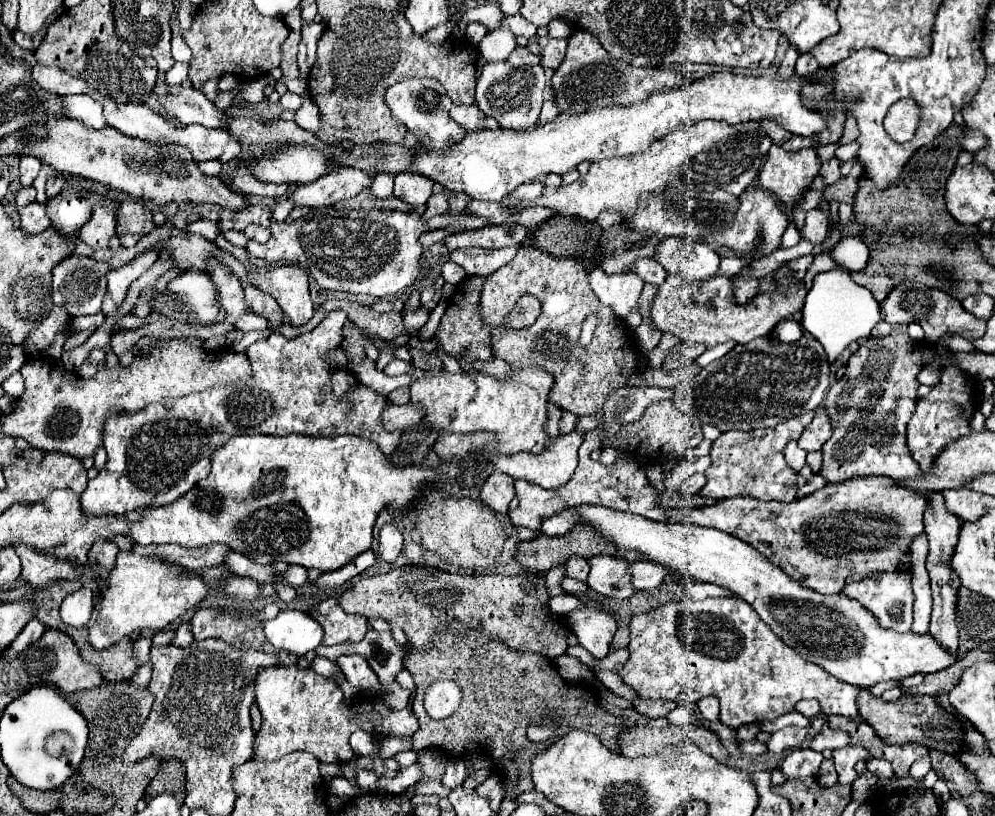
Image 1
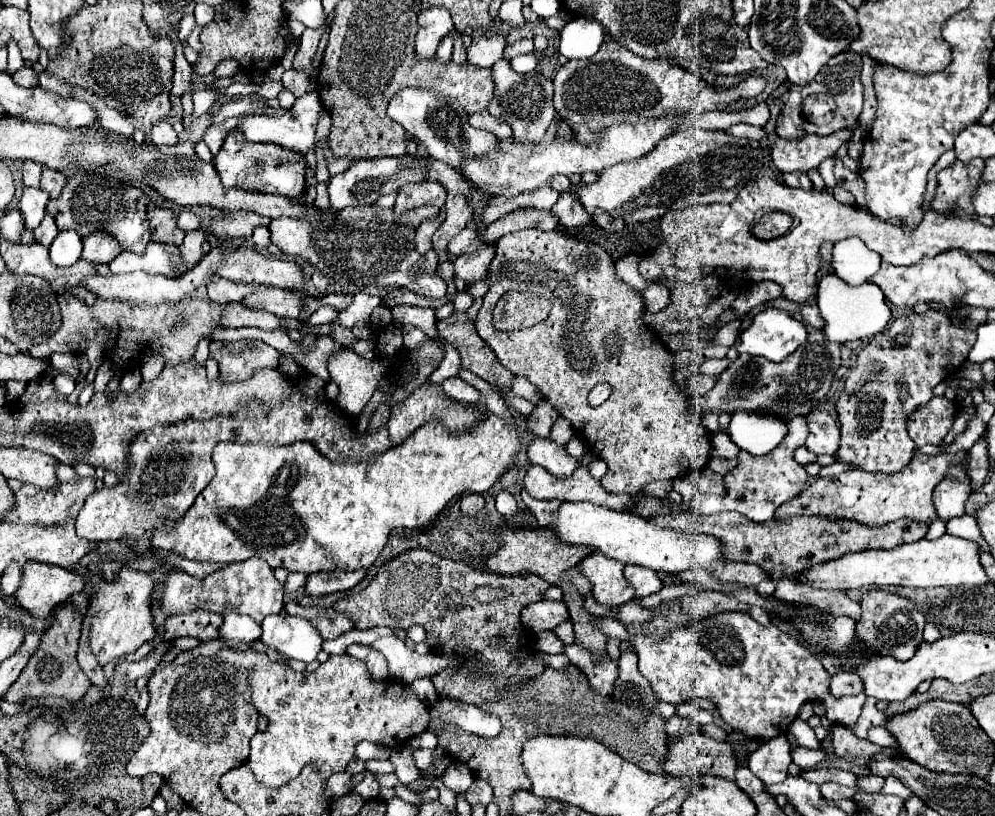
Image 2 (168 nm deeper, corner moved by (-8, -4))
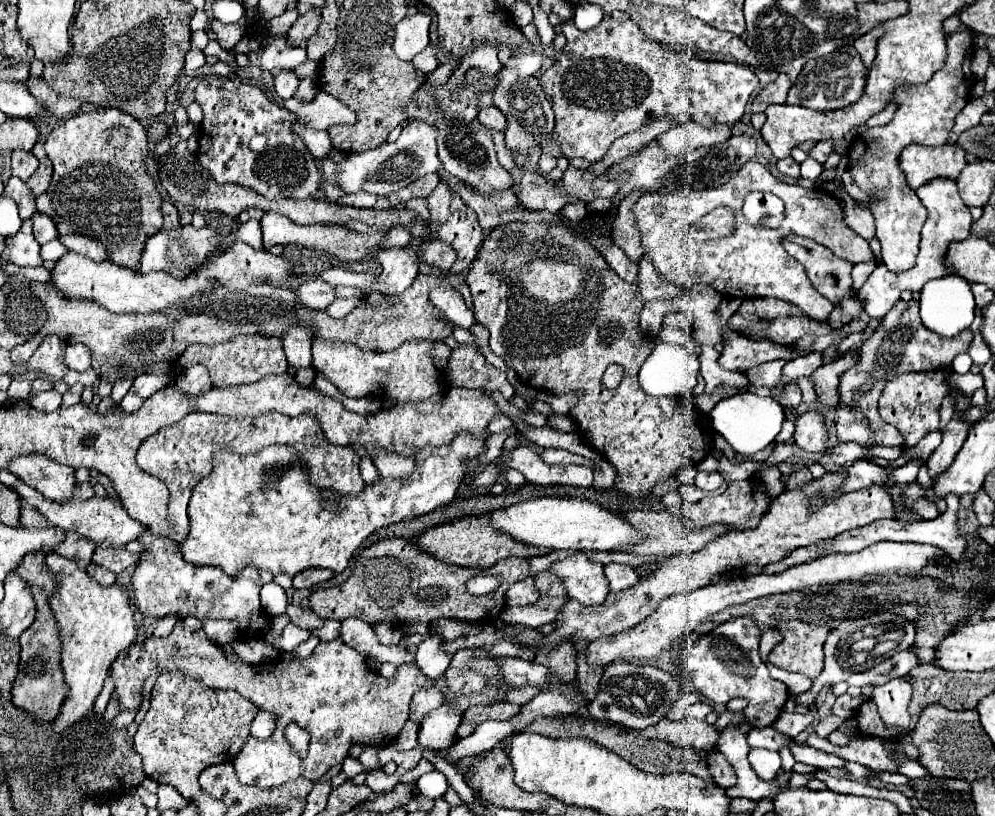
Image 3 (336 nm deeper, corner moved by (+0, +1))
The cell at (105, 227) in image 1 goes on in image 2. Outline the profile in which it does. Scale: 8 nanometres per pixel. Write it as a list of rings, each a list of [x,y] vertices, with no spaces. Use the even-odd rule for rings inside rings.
[[[93,233],[83,239],[81,259],[95,265],[109,265],[121,251],[123,249],[117,245],[117,239],[109,237],[109,233]]]

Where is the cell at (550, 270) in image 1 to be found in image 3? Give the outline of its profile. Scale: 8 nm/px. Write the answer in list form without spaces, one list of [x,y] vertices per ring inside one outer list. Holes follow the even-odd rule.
[[[513,222],[513,224],[505,224],[495,228],[493,232],[489,232],[489,236],[483,240],[469,272],[467,272],[467,286],[471,288],[471,296],[473,296],[473,312],[475,312],[475,322],[483,324],[489,332],[491,332],[491,340],[489,346],[491,350],[503,358],[503,362],[513,368],[519,376],[519,380],[525,386],[531,386],[535,390],[543,390],[543,392],[553,392],[555,396],[561,394],[569,394],[569,392],[581,392],[579,402],[575,402],[569,410],[569,416],[577,422],[577,432],[581,436],[581,440],[591,446],[595,452],[599,452],[603,458],[607,458],[615,468],[617,468],[617,478],[615,478],[615,488],[629,494],[629,496],[639,496],[639,494],[647,494],[655,482],[659,480],[667,480],[675,474],[679,474],[683,468],[689,466],[697,466],[705,456],[711,454],[713,450],[713,434],[711,434],[711,424],[709,424],[709,416],[701,416],[699,408],[697,408],[697,418],[695,418],[695,410],[693,404],[689,400],[689,396],[681,396],[681,398],[657,398],[657,396],[649,396],[641,390],[639,380],[637,380],[637,372],[641,368],[641,364],[645,362],[645,358],[653,352],[655,348],[655,338],[651,338],[649,334],[645,334],[639,326],[639,312],[643,308],[643,300],[637,294],[637,286],[629,284],[625,280],[621,280],[607,264],[607,260],[601,256],[601,252],[597,252],[597,248],[593,248],[583,236],[577,236],[577,232],[573,232],[569,226],[565,224],[541,224],[541,222]],[[609,364],[619,364],[623,366],[623,380],[619,384],[617,390],[607,390],[601,386],[601,376],[605,372],[605,368]]]

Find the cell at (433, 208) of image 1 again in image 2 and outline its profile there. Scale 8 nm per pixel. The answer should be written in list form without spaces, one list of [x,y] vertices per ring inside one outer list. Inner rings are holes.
[[[441,209],[441,215],[439,215],[437,219],[425,221],[425,223],[421,223],[421,225],[417,227],[417,231],[415,231],[415,249],[417,249],[417,253],[425,255],[425,253],[431,249],[431,237],[433,237],[433,233],[437,231],[437,227],[441,225],[443,217],[445,217],[445,215],[443,215],[443,209]]]

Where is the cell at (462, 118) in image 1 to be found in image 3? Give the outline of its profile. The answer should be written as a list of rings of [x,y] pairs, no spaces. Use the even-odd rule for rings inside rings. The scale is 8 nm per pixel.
[[[489,106],[489,108],[479,110],[477,120],[479,120],[483,126],[487,126],[487,128],[491,128],[491,130],[499,130],[499,132],[503,132],[505,126],[507,126],[507,124],[505,124],[505,116],[503,116],[495,106]]]

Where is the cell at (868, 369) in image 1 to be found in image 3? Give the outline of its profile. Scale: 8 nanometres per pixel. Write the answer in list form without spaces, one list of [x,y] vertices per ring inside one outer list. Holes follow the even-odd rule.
[[[899,302],[889,314],[879,322],[873,334],[863,342],[859,350],[859,362],[841,376],[839,384],[839,404],[853,404],[853,408],[861,408],[865,416],[869,416],[869,432],[877,436],[877,446],[903,446],[903,436],[891,424],[885,424],[877,412],[877,400],[885,388],[885,384],[897,376],[907,372],[933,372],[937,368],[951,368],[953,358],[961,352],[967,352],[973,340],[971,330],[963,330],[959,336],[943,338],[919,322],[919,306],[913,302]]]

